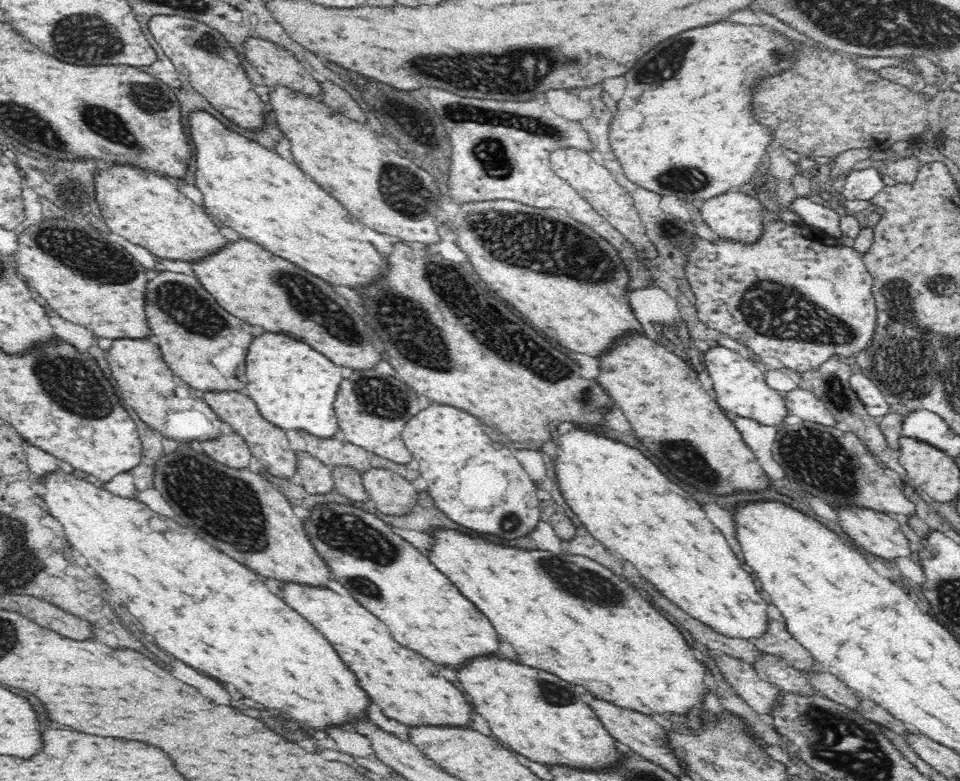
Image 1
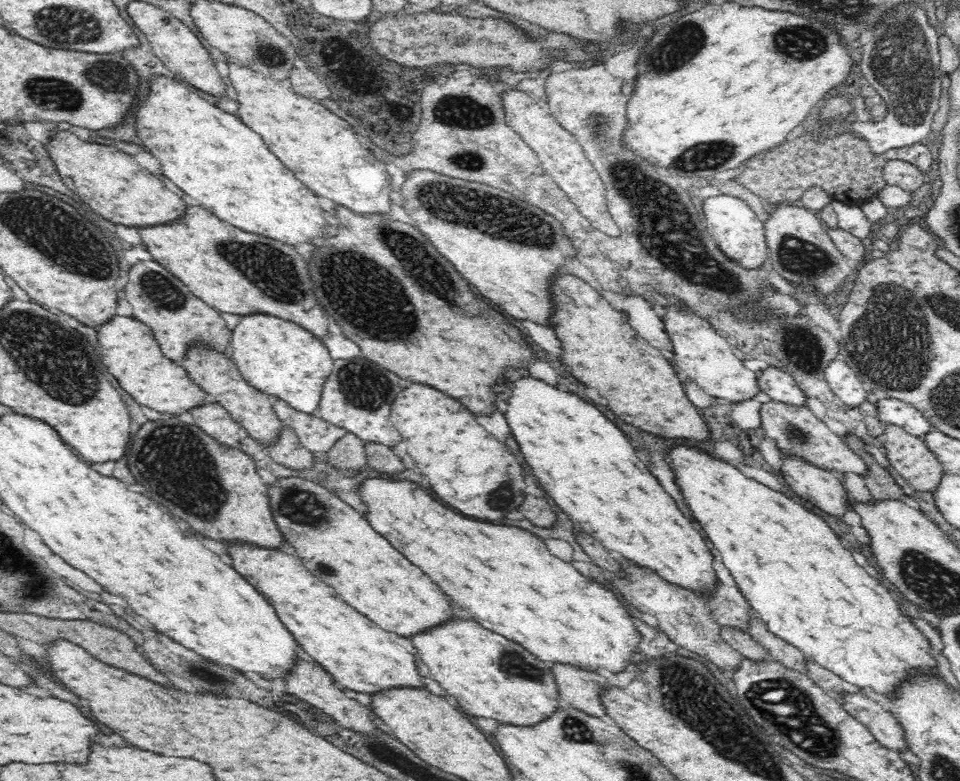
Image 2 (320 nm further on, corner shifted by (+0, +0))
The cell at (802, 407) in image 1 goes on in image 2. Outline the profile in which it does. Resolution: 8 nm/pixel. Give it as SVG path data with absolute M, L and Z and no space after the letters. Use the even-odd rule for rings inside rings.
M768 368L762 372L756 372L762 392L768 394L771 400L789 404L792 406L806 406L807 393L798 386L795 378L786 371L776 368Z

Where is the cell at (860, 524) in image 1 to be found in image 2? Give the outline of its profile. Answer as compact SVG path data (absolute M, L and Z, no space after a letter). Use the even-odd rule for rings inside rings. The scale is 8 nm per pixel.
M781 456L780 476L797 498L806 498L816 507L842 520L852 512L853 501L848 498L844 481L835 473L822 470L795 456Z

